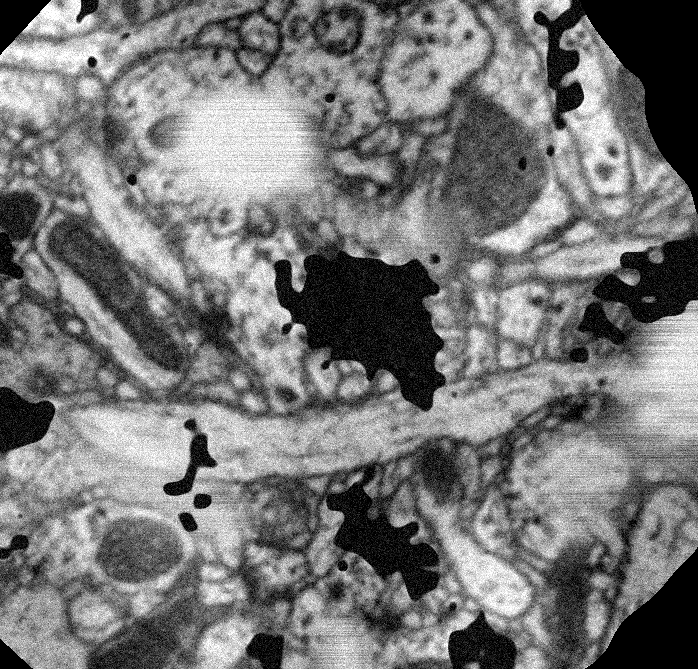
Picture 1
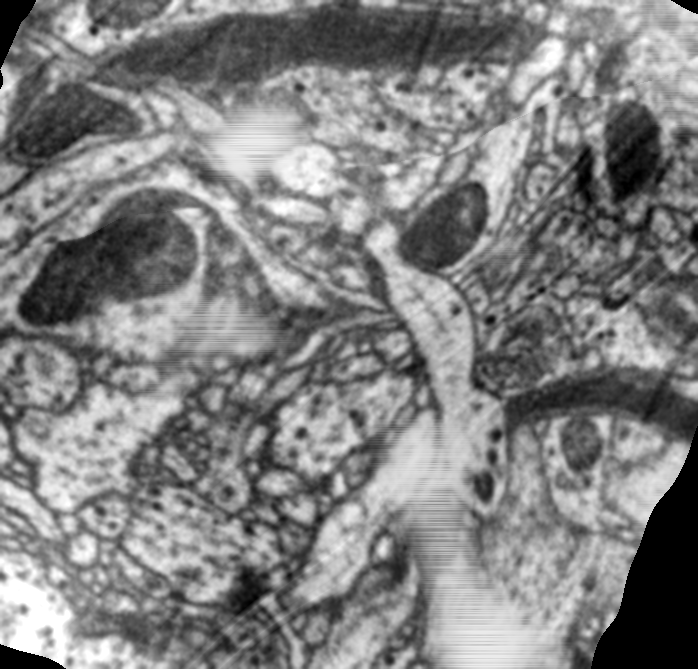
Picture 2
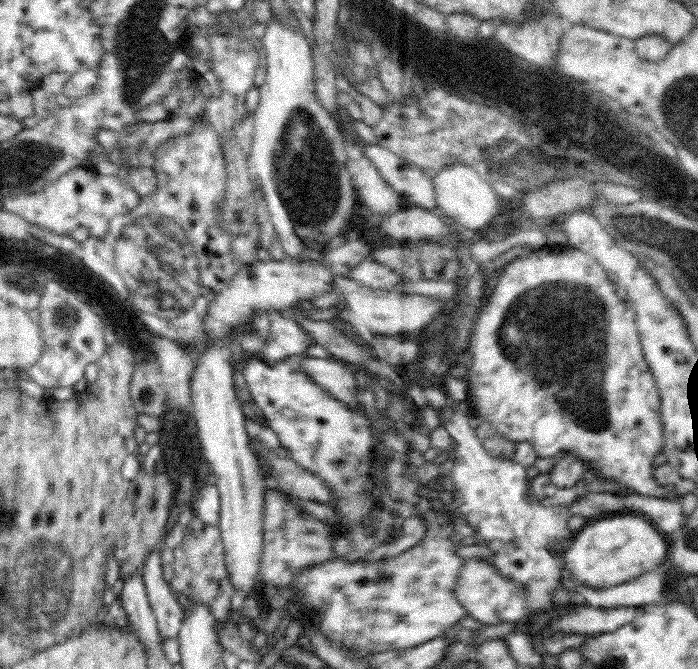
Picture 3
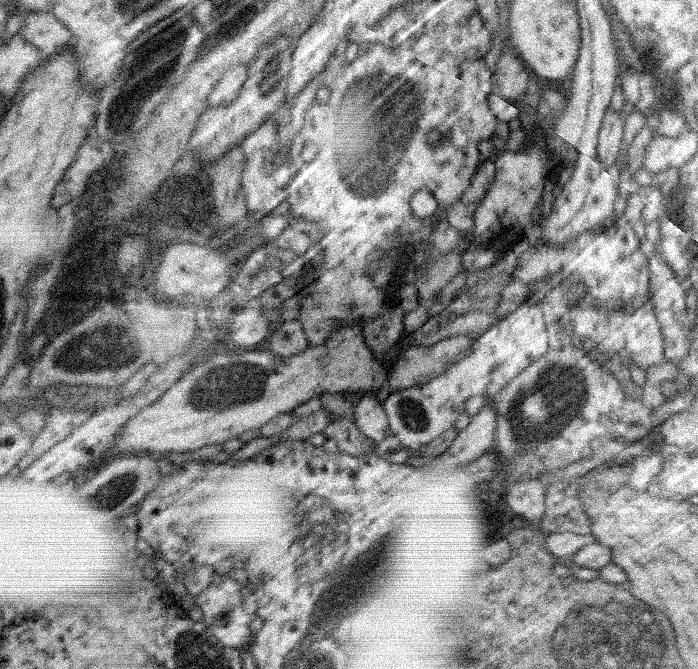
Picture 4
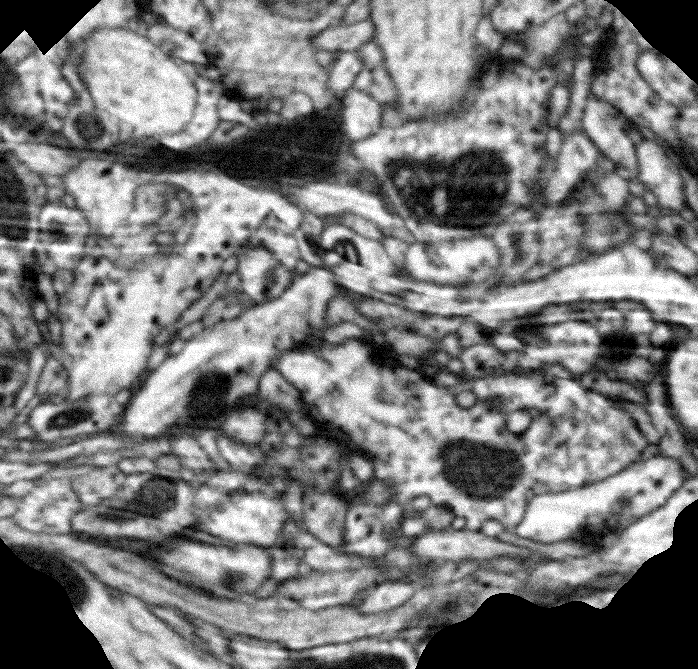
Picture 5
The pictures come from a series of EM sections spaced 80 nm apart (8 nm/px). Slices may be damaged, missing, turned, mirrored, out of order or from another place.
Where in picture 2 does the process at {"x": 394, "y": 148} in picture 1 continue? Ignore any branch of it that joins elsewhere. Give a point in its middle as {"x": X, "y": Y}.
{"x": 133, "y": 379}

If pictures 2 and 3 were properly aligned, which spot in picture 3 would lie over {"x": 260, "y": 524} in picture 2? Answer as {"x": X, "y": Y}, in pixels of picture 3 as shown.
{"x": 323, "y": 552}

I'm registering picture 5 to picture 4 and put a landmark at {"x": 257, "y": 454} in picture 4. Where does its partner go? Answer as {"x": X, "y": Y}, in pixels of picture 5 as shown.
{"x": 174, "y": 317}

